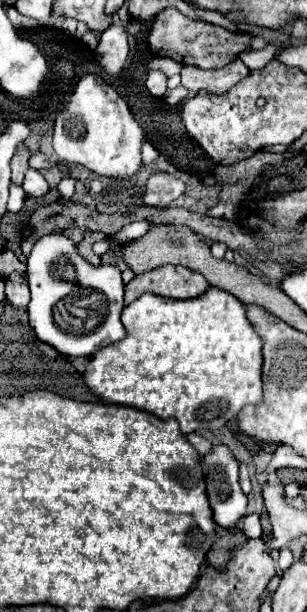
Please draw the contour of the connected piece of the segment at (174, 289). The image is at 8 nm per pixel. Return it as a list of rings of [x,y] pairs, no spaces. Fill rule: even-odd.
[[[164,265],[136,275],[124,287],[124,301],[126,305],[130,305],[144,293],[154,293],[172,299],[190,299],[198,297],[202,291],[206,291],[206,287],[208,281],[200,273],[182,265]]]

